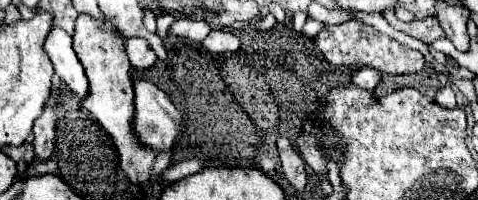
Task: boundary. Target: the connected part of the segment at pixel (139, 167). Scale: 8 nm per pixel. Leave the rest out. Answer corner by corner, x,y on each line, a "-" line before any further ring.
79,16
75,22
73,32
73,50
77,52
77,58
81,60
85,74
89,78
89,94
85,100
81,100
81,108
87,110
95,120
103,126
103,130
113,138
113,144
119,152
121,168
125,176
133,184
145,184
151,178
153,162
157,154
149,150
147,144
141,144
133,132
133,82
131,82
131,64
123,50
123,40
117,38
115,28
111,24
95,24
91,16

